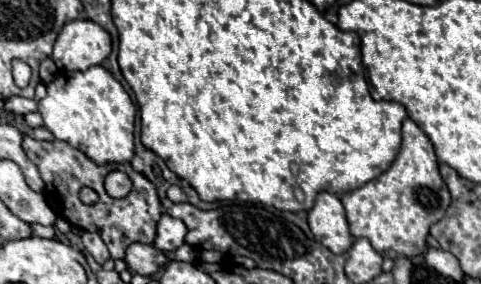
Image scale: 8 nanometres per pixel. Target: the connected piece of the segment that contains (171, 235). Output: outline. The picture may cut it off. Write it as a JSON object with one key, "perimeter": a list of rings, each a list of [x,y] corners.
{"perimeter":[[[162,214],[160,222],[158,222],[154,246],[162,252],[174,252],[176,248],[180,248],[184,244],[184,236],[186,236],[186,226],[180,220],[174,220],[172,216]]]}

